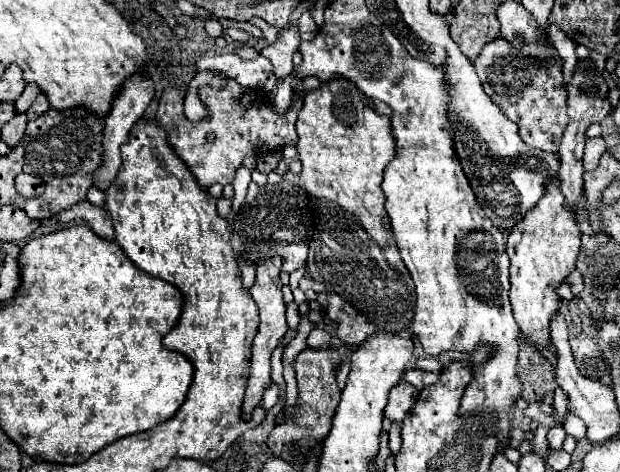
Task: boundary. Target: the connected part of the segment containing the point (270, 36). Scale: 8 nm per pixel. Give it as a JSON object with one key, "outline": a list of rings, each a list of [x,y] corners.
{"outline":[[[258,17],[253,18],[250,21],[250,23],[254,26],[259,27],[263,32],[264,40],[258,41],[256,45],[254,46],[257,52],[260,52],[260,50],[263,47],[273,44],[276,41],[278,34],[280,32],[280,29],[269,25],[266,21],[263,21],[263,19],[258,18]]]}

